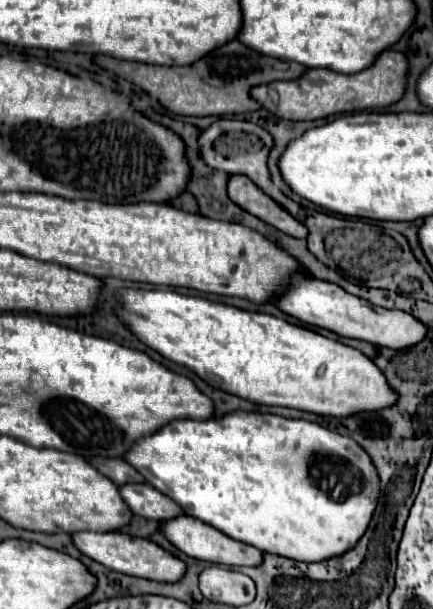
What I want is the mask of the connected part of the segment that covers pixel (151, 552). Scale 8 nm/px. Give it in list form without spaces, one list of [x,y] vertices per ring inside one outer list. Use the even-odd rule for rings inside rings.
[[[82,531],[82,533],[74,533],[72,539],[74,539],[74,545],[84,555],[88,555],[94,561],[102,563],[104,567],[108,567],[112,571],[118,571],[118,573],[124,573],[124,575],[152,579],[152,581],[160,581],[160,583],[176,583],[176,579],[180,579],[180,575],[184,575],[184,571],[186,571],[186,563],[182,559],[164,551],[154,541],[140,539],[140,537],[134,539],[134,537],[130,537],[126,533],[120,533],[120,531],[112,531],[112,533]]]

